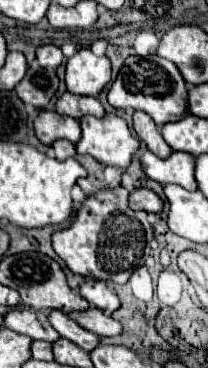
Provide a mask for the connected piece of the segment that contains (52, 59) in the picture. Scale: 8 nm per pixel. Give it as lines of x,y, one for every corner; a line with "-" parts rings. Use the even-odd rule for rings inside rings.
40,45
36,49
36,59
42,67
58,67
62,63
64,55
56,45

